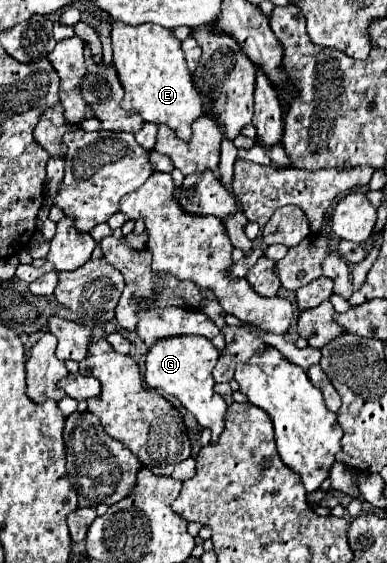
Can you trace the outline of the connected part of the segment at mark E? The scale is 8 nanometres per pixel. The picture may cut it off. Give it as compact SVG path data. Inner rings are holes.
M112 25L112 49L114 49L114 67L124 89L122 107L128 113L138 113L146 123L168 125L178 139L190 141L192 123L204 115L202 99L192 85L192 75L188 71L184 51L180 41L172 31L162 29L160 25Z

